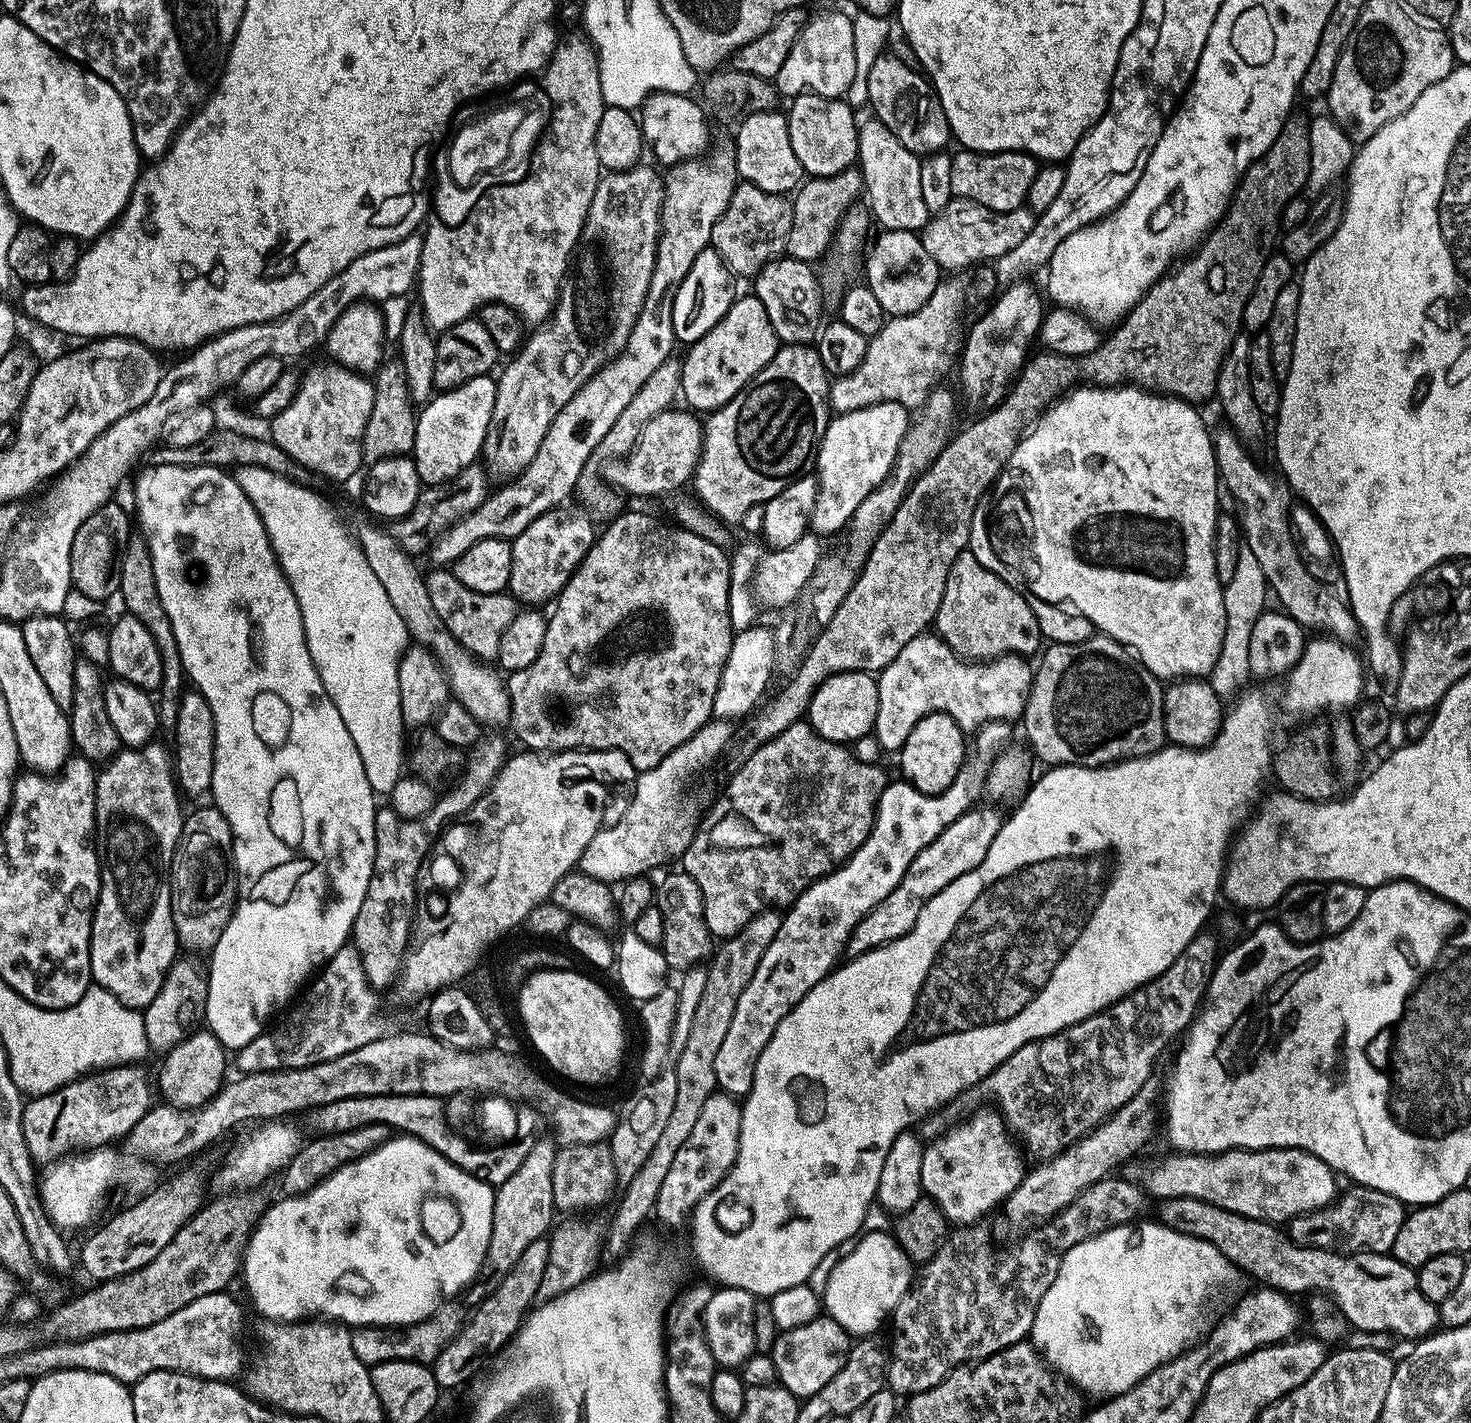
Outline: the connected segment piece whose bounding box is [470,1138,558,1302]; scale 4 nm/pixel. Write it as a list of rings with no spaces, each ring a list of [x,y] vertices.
[[[538,1138],[530,1146],[530,1154],[526,1154],[526,1162],[522,1162],[522,1166],[518,1166],[518,1170],[514,1170],[514,1174],[510,1174],[510,1178],[506,1178],[506,1182],[502,1182],[495,1189],[490,1246],[486,1250],[482,1278],[477,1279],[470,1288],[473,1301],[479,1302],[489,1292],[498,1290],[502,1278],[506,1278],[506,1274],[514,1270],[514,1262],[522,1258],[526,1246],[549,1235],[553,1227],[552,1216],[554,1217],[552,1175],[557,1151],[558,1144],[555,1139]]]

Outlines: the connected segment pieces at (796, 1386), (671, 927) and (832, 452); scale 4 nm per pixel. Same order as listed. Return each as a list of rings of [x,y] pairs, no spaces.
[[[824,1314],[806,1322],[806,1326],[798,1326],[789,1332],[780,1332],[770,1353],[779,1387],[785,1388],[797,1398],[818,1394],[822,1386],[826,1386],[826,1382],[830,1382],[834,1374],[842,1370],[852,1346],[853,1341],[847,1330],[838,1326],[838,1322],[829,1320]]]
[[[683,870],[672,872],[655,885],[654,903],[658,910],[662,910],[662,942],[658,948],[666,958],[669,969],[697,967],[703,961],[700,959],[704,955],[707,957],[714,948],[714,937],[708,931],[704,918],[702,890],[698,890],[698,882],[694,882],[694,878],[690,878],[690,874]]]
[[[881,402],[862,410],[842,412],[829,419],[814,461],[818,498],[814,502],[811,531],[827,538],[847,529],[854,510],[866,502],[866,494],[870,494],[892,473],[892,463],[896,461],[898,446],[909,423],[909,409],[898,402]]]

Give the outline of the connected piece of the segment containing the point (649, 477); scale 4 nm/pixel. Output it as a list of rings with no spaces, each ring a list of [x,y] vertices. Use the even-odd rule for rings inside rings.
[[[669,410],[646,422],[646,430],[638,434],[638,442],[631,452],[623,457],[622,464],[632,471],[628,488],[636,496],[660,496],[675,488],[687,485],[696,474],[696,463],[700,461],[700,449],[704,447],[701,421],[691,411]]]

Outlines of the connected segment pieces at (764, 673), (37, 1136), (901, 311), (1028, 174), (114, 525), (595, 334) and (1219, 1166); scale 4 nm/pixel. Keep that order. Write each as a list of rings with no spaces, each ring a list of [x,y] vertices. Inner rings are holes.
[[[760,627],[747,628],[732,637],[730,654],[726,658],[726,666],[720,675],[720,685],[714,694],[712,715],[717,721],[743,721],[745,717],[756,711],[769,691],[768,682],[772,678],[772,666],[778,660],[776,635],[772,628]]]
[[[139,1063],[118,1064],[115,1068],[93,1070],[79,1080],[72,1080],[66,1086],[54,1090],[45,1096],[33,1096],[25,1103],[22,1114],[22,1130],[26,1138],[26,1146],[30,1150],[33,1161],[47,1166],[53,1160],[69,1155],[77,1150],[108,1146],[119,1136],[127,1137],[143,1116],[154,1107],[154,1084],[148,1081],[148,1072]]]
[[[889,232],[879,233],[881,236],[871,241],[866,252],[866,259],[862,265],[863,275],[868,275],[866,286],[878,298],[878,306],[889,317],[909,316],[922,306],[934,294],[934,290],[941,287],[942,270],[926,254],[926,246],[922,246],[919,235],[915,232]]]
[[[957,151],[950,166],[950,186],[953,197],[978,202],[995,212],[1009,212],[1025,207],[1030,194],[1030,182],[1038,167],[1036,157],[1028,152]]]
[[[116,503],[102,505],[90,514],[90,518],[86,518],[86,522],[82,522],[82,526],[78,526],[78,534],[74,534],[74,546],[70,550],[73,589],[101,602],[107,601],[107,596],[117,595],[124,548],[130,535],[128,516],[123,506]]]
[[[633,166],[625,168],[623,172],[608,172],[601,175],[598,182],[598,190],[594,190],[594,202],[590,202],[590,210],[586,214],[586,222],[582,226],[582,234],[580,240],[576,244],[576,251],[572,253],[570,267],[565,275],[563,284],[560,285],[560,294],[556,298],[556,306],[552,310],[552,315],[547,321],[541,323],[535,329],[536,332],[525,339],[522,347],[511,357],[512,360],[504,368],[504,373],[498,376],[496,380],[496,397],[494,398],[494,414],[490,414],[490,426],[488,433],[484,439],[483,459],[489,465],[493,464],[500,472],[508,472],[507,474],[519,474],[523,472],[526,466],[530,466],[530,462],[534,458],[534,454],[538,454],[538,446],[542,446],[542,438],[546,438],[546,430],[550,430],[550,422],[554,422],[556,414],[562,410],[562,406],[566,406],[566,402],[570,402],[570,398],[574,398],[574,394],[578,394],[578,390],[583,384],[606,367],[609,362],[618,355],[626,346],[626,342],[630,338],[630,332],[634,330],[634,324],[638,322],[638,318],[642,314],[642,308],[646,302],[646,296],[650,290],[650,280],[654,274],[654,264],[656,262],[656,251],[660,246],[660,211],[664,206],[664,180],[652,168],[640,168],[641,166]]]
[[[1235,1148],[1217,1154],[1171,1155],[1142,1180],[1147,1195],[1157,1196],[1160,1202],[1198,1198],[1246,1218],[1284,1226],[1305,1212],[1327,1208],[1338,1196],[1337,1173],[1322,1158],[1301,1148],[1263,1148],[1253,1152]]]

